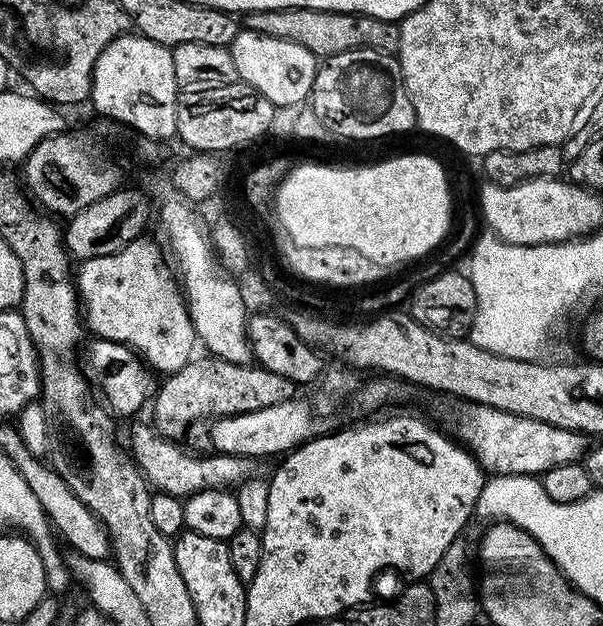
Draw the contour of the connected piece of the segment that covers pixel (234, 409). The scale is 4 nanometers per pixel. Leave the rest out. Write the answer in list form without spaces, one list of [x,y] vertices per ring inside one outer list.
[[[194,358],[187,366],[160,381],[152,401],[152,423],[165,439],[180,441],[185,427],[196,420],[212,422],[222,416],[247,414],[251,410],[263,410],[263,406],[275,406],[294,399],[295,385],[287,378],[279,378],[279,374],[271,374],[271,370],[249,364],[232,364],[220,358],[209,359],[213,360]]]

